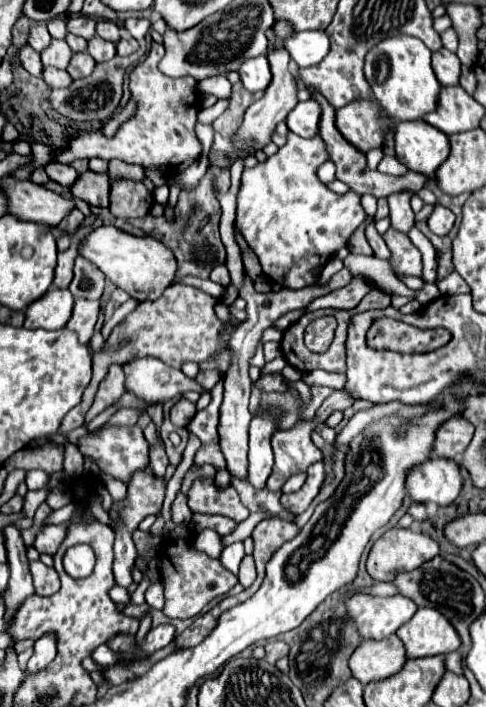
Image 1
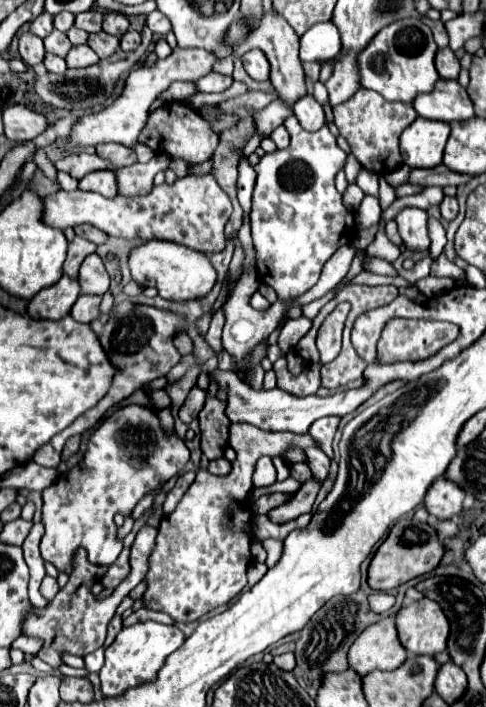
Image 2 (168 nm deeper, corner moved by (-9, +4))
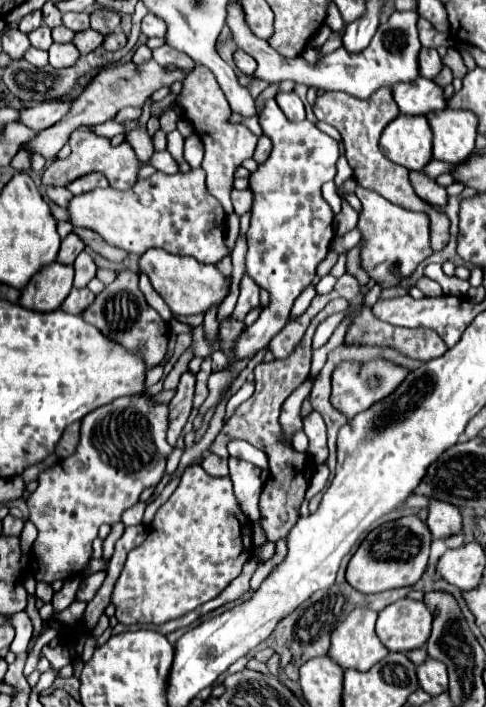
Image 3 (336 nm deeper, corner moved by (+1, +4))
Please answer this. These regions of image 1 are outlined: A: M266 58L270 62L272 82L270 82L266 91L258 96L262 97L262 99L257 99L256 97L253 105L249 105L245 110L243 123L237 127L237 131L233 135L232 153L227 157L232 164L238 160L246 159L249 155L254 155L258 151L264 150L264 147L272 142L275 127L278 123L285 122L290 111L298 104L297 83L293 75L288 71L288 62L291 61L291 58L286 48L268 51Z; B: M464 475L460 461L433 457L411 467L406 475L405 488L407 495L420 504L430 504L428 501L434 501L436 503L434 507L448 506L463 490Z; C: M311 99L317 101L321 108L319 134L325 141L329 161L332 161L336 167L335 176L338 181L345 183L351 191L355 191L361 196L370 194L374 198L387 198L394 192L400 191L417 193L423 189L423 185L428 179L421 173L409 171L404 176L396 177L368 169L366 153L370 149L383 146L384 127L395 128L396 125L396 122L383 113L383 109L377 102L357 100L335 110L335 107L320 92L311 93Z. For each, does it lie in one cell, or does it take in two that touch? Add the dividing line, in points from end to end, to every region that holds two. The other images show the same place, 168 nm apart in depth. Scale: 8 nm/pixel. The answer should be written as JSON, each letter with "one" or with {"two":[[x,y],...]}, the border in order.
{"A":"one","B":"one","C":{"two":[[336,110],[334,115],[335,126],[365,154]]}}

